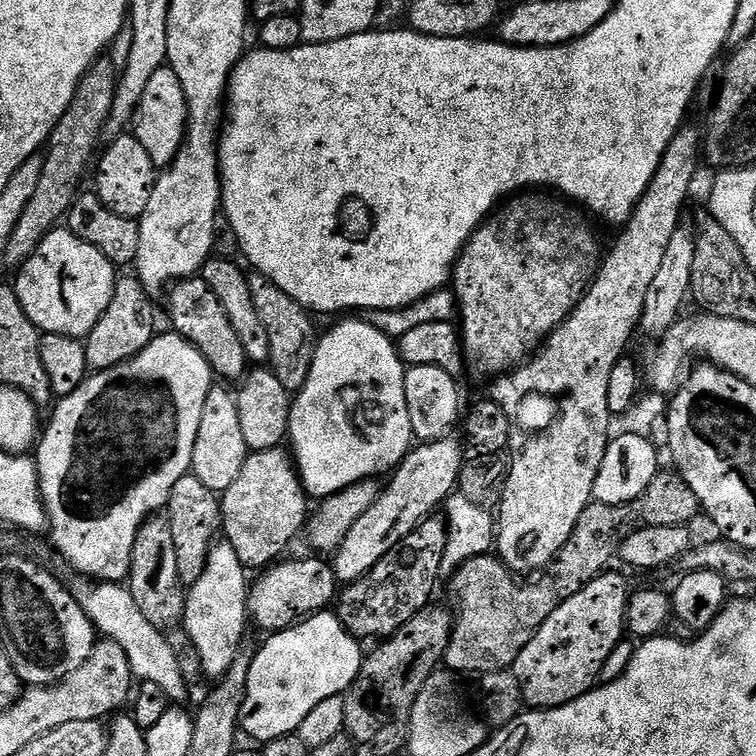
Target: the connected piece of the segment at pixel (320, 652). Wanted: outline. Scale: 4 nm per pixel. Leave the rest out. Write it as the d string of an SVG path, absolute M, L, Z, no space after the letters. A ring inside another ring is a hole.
M325 610L300 621L293 628L273 632L268 640L252 656L248 675L248 691L244 693L244 705L240 711L239 727L252 740L267 742L299 733L306 716L326 698L344 696L356 683L360 668L364 664L365 653L360 652L361 641L351 636L342 626L335 611Z

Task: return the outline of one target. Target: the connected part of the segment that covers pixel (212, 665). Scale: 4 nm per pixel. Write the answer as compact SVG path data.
M217 542L212 545L206 558L206 570L202 570L202 578L198 578L198 582L187 589L182 627L193 639L194 646L201 656L205 677L224 676L236 657L241 655L244 631L250 628L250 579L248 580L247 575L249 576L249 573L238 558L234 546L227 542Z

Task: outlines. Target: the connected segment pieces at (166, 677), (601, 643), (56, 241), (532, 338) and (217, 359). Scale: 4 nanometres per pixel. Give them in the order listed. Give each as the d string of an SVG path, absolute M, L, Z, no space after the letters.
M79 574L71 578L73 580L69 579L66 584L68 591L72 593L78 606L82 606L82 610L96 627L97 633L101 637L118 642L118 646L126 650L133 677L140 682L155 682L156 685L162 686L169 701L184 702L190 684L182 678L174 650L170 648L165 633L156 628L154 622L148 621L142 615L142 610L138 610L138 602L134 602L131 590L120 582L93 582Z
M605 570L584 585L574 598L566 598L546 622L526 642L518 654L514 671L524 703L529 709L557 708L582 698L591 688L597 687L606 658L625 639L624 619L628 609L630 587L624 576Z
M57 226L42 238L38 250L15 273L16 297L26 310L26 318L34 322L41 333L66 334L87 338L90 330L98 326L98 318L106 314L114 286L118 279L117 265L112 264L102 250L82 242L67 227Z
M544 190L513 195L499 209L500 216L489 215L476 229L456 260L450 284L458 305L458 331L467 363L475 363L480 372L503 374L517 367L576 309L596 279L602 248L600 252L591 226L578 213L571 212L563 199L555 198L560 199Z
M197 274L188 277L187 280L175 281L167 289L168 295L168 320L171 331L176 332L182 338L186 338L206 358L213 373L217 377L225 376L228 380L239 382L244 379L250 368L250 361L246 350L242 350L242 341L238 333L234 331L226 309L222 302L218 302L218 294L210 290L210 286L204 281L203 275Z

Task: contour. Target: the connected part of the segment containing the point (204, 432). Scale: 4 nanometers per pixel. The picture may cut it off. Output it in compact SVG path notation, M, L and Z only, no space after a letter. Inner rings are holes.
M213 386L210 394L206 394L206 406L202 406L202 422L198 425L198 438L194 441L191 475L196 476L198 482L202 482L202 486L206 486L212 492L223 494L234 483L234 478L238 478L242 471L242 462L246 462L248 454L246 438L242 434L242 421L238 418L235 395L220 386Z

